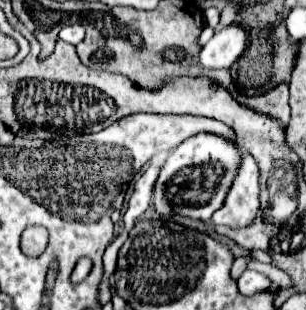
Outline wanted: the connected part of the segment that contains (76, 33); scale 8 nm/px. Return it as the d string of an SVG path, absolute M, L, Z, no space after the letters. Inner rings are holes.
M67 25L67 27L63 27L61 31L59 31L59 39L61 41L67 41L69 45L77 45L77 43L81 43L83 41L83 37L85 37L85 29L81 27L81 25Z

